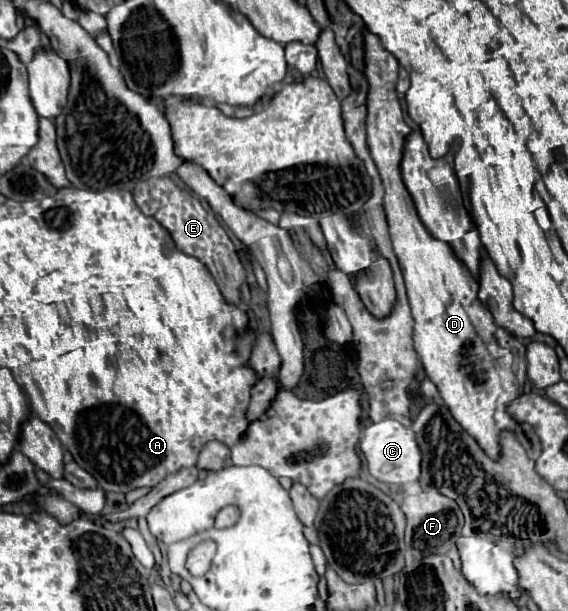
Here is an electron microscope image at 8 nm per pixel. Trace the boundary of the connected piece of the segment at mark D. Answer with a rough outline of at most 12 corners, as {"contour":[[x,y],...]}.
{"contour":[[363,32],[367,146],[419,360],[487,456],[517,428],[525,346],[421,224],[399,64]]}

